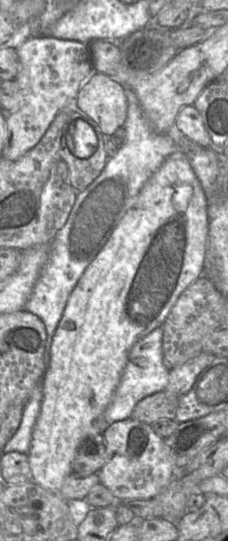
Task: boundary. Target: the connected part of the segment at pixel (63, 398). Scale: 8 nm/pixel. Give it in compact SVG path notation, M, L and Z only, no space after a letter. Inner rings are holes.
M175 153L141 188L135 202L69 296L54 333L50 363L42 379L41 408L28 452L32 482L58 493L65 479L73 473L73 460L81 440L90 433L103 433L110 424L105 419L105 410L118 386L131 348L138 340L162 326L180 295L204 274L208 232L205 192L188 159L181 153Z

